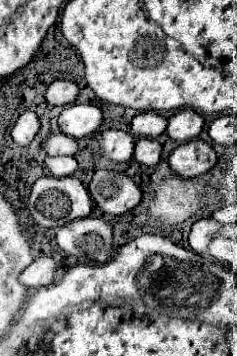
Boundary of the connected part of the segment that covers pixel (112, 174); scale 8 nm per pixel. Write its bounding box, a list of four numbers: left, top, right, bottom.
[87,171,141,215]

